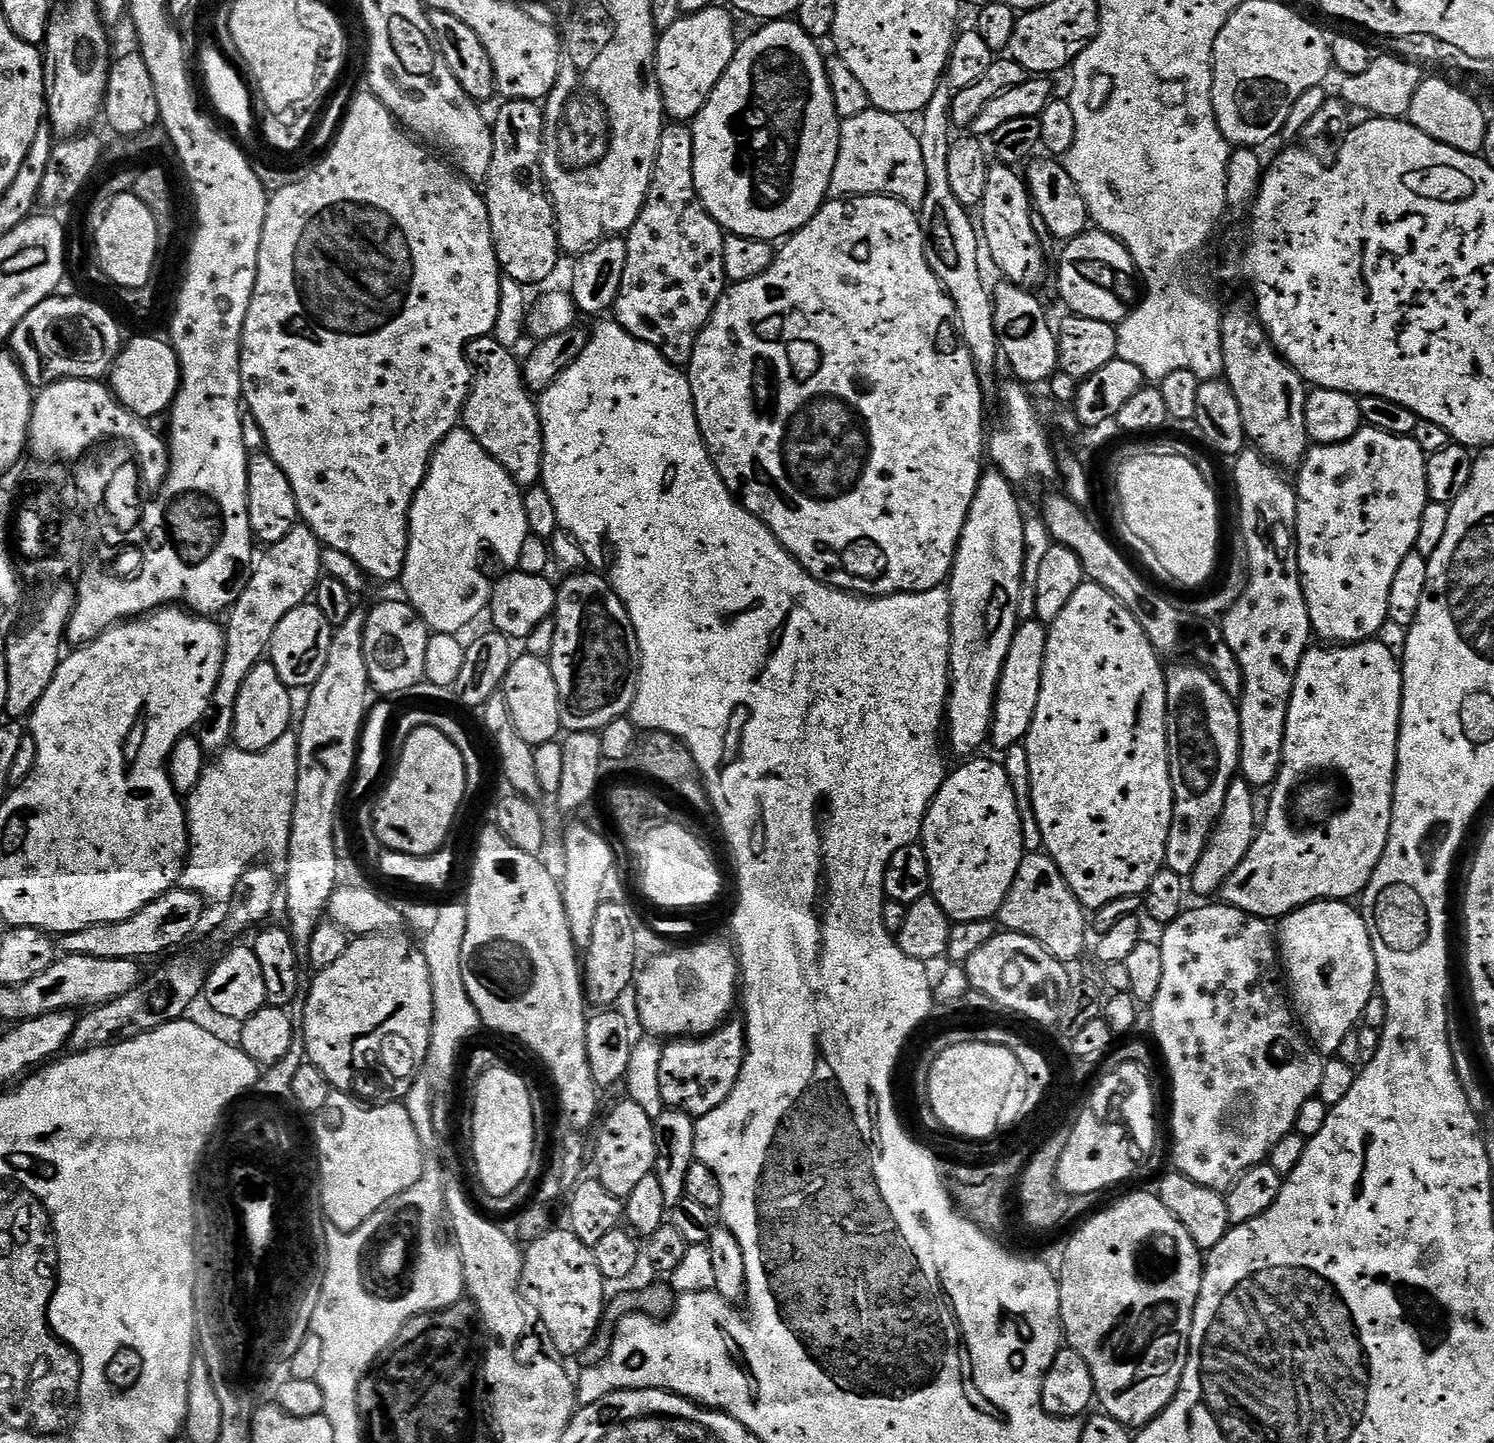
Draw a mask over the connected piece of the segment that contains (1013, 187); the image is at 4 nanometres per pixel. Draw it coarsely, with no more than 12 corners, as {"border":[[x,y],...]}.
{"border":[[989,167],[983,247],[1009,284],[1032,290],[1044,244],[1025,177]]}

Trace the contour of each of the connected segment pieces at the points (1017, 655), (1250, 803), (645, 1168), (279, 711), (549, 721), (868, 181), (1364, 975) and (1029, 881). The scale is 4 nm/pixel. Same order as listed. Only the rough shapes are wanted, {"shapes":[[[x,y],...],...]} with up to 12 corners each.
{"shapes":[[[1016,626],[1002,666],[990,744],[1027,737],[1038,710],[1048,630]],[[1247,780],[1226,790],[1198,866],[1193,893],[1223,889],[1256,841],[1256,800]],[[631,1098],[596,1140],[595,1179],[634,1194],[653,1175],[654,1120]],[[271,662],[250,670],[232,739],[264,752],[293,727],[293,693]],[[517,655],[504,679],[518,734],[533,746],[562,732],[547,659]],[[877,108],[840,125],[829,197],[924,201],[919,135]],[[1320,900],[1281,919],[1290,1004],[1332,1058],[1378,988],[1363,915]],[[1027,853],[1002,902],[1007,931],[1068,966],[1086,910],[1062,870]]]}

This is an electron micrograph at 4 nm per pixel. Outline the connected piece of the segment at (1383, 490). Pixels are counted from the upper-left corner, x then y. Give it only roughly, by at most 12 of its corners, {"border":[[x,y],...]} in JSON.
{"border":[[1411,436],[1309,447],[1296,490],[1312,631],[1389,623],[1429,504]]}

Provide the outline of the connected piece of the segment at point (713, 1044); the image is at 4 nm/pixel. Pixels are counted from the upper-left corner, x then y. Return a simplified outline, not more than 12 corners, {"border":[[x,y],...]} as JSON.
{"border":[[745,1021],[661,1047],[665,1109],[699,1118],[730,1098]]}

